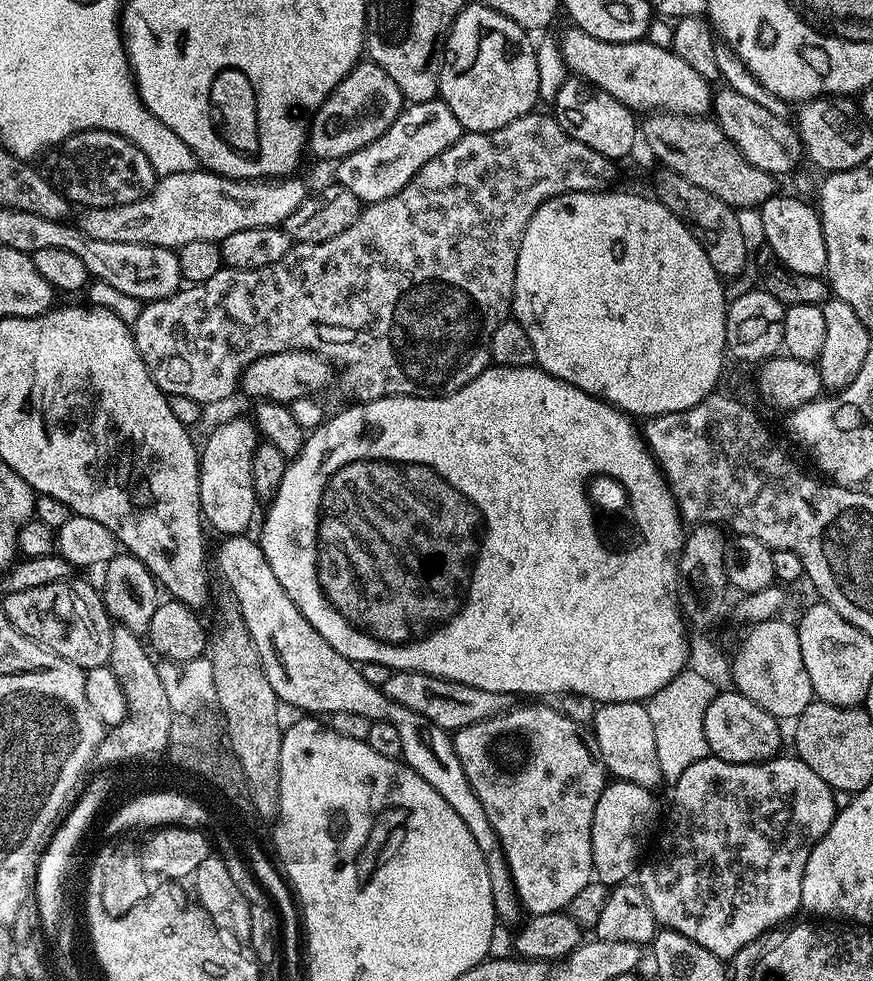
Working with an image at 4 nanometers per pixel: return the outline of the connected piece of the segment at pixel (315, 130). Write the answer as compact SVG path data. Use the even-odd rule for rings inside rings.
M371 62L357 63L344 75L342 82L338 82L336 89L324 99L323 104L315 109L306 136L307 151L313 152L320 160L339 162L386 134L405 104L404 95L398 90L394 78L390 78L382 66Z

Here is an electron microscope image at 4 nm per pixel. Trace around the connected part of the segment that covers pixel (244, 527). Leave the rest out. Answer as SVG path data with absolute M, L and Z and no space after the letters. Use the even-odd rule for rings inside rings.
M251 419L228 420L220 424L208 436L204 448L199 453L200 462L200 510L205 521L208 520L224 536L239 536L247 533L252 511L256 508L257 493L252 491L252 454L258 443L258 429Z

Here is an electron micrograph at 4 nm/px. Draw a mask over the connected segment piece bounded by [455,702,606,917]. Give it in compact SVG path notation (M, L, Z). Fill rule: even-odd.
M532 702L532 712L520 712L516 720L532 732L531 744L536 744L536 760L532 760L528 772L520 772L516 780L504 780L500 772L492 772L492 764L480 764L468 744L455 744L455 748L502 849L519 903L525 909L528 907L533 917L540 917L567 909L571 899L593 879L592 823L596 803L606 787L606 772L597 753L580 741L571 718L563 716L558 709L547 708L544 702Z

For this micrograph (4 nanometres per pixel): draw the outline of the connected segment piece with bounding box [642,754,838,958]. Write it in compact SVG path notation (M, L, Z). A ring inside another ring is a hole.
M782 754L782 764L788 766L786 774L790 774L794 784L798 784L798 796L792 806L794 810L780 812L780 816L774 822L766 820L766 826L762 824L762 828L758 828L752 820L748 820L750 826L744 828L744 818L724 822L724 814L722 814L724 798L716 802L714 786L718 786L716 778L720 776L728 778L732 774L728 770L736 770L734 762L715 758L699 760L694 762L694 766L686 766L686 770L671 785L670 800L678 800L678 812L680 806L684 814L688 812L688 822L684 816L684 826L676 828L676 836L661 835L660 848L664 853L661 854L657 864L645 866L642 895L657 925L685 935L698 946L708 950L714 957L731 958L734 954L745 951L749 947L747 944L754 943L763 932L770 931L775 924L780 924L783 920L791 921L793 919L791 916L796 911L801 911L802 878L806 870L806 862L810 858L813 846L828 833L832 819L838 811L838 803L836 804L835 800L837 797L834 795L833 788L826 782L822 782L822 778L818 778L818 774L814 774L814 770L806 766L806 762L802 762L792 754L786 754L786 762L784 762L784 754ZM710 818L716 818L716 824L712 824ZM772 824L774 824L774 838L770 834Z

